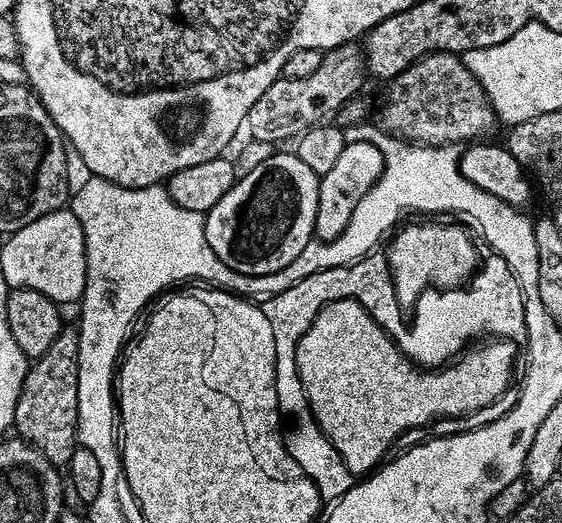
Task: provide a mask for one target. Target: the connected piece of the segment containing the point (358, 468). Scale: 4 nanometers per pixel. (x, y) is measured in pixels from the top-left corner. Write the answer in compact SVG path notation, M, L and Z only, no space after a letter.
M337 299L318 310L312 325L308 325L296 345L294 360L314 422L336 453L340 453L351 476L362 477L373 472L387 458L386 450L405 431L414 431L433 419L462 419L481 411L486 411L484 419L487 423L508 414L522 391L519 376L514 376L518 355L520 359L520 347L515 340L491 338L471 346L437 369L423 370L394 344L392 337L384 333L382 326L355 299Z

